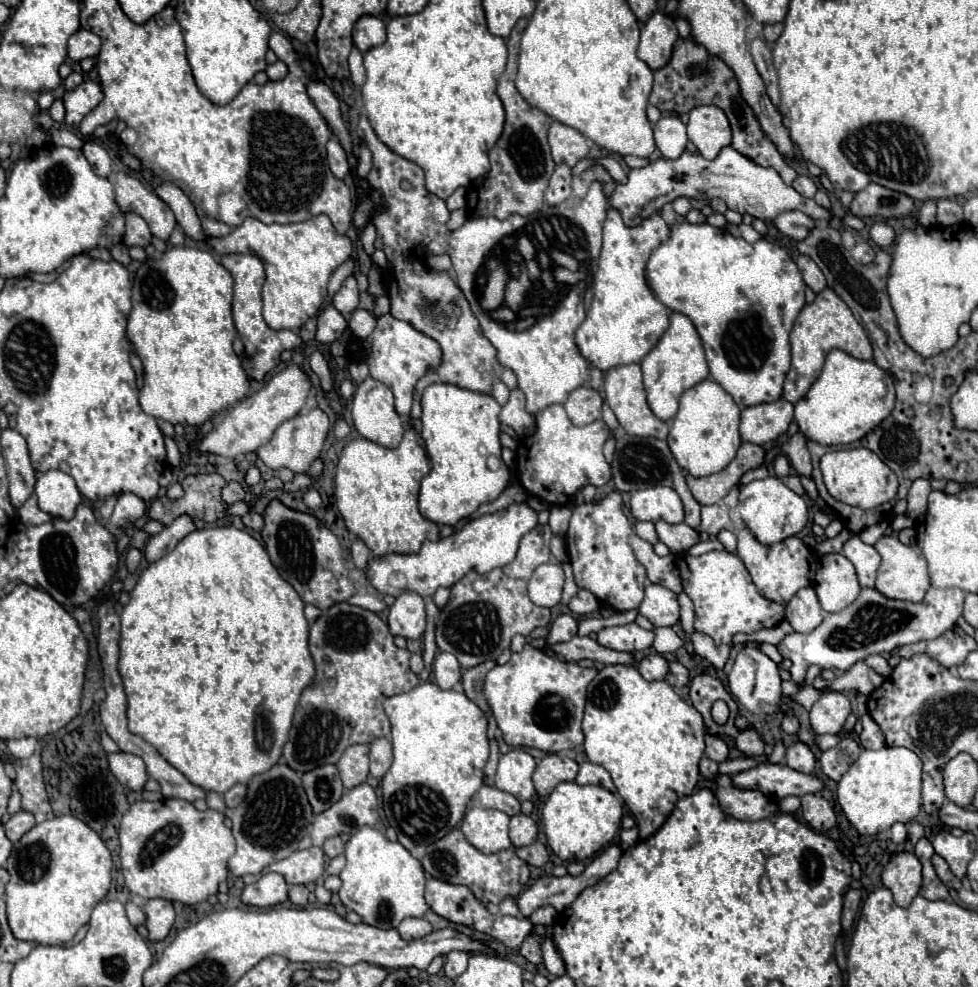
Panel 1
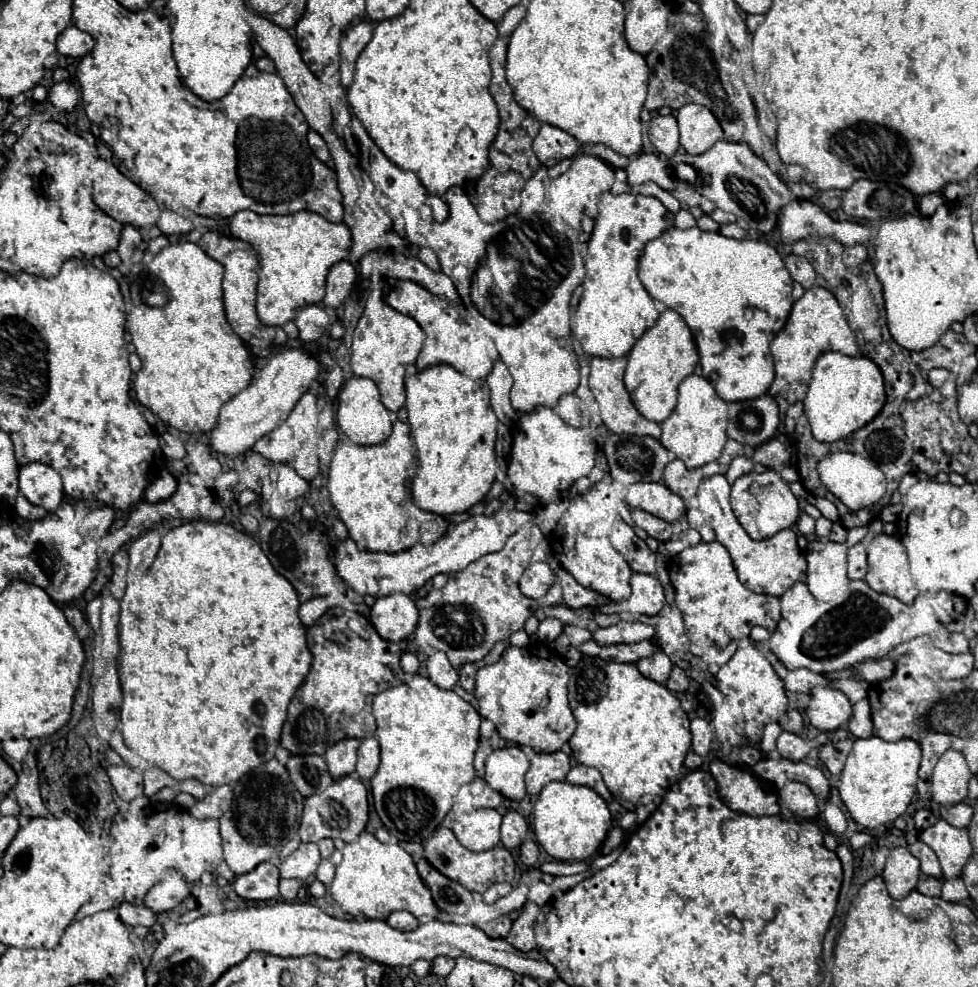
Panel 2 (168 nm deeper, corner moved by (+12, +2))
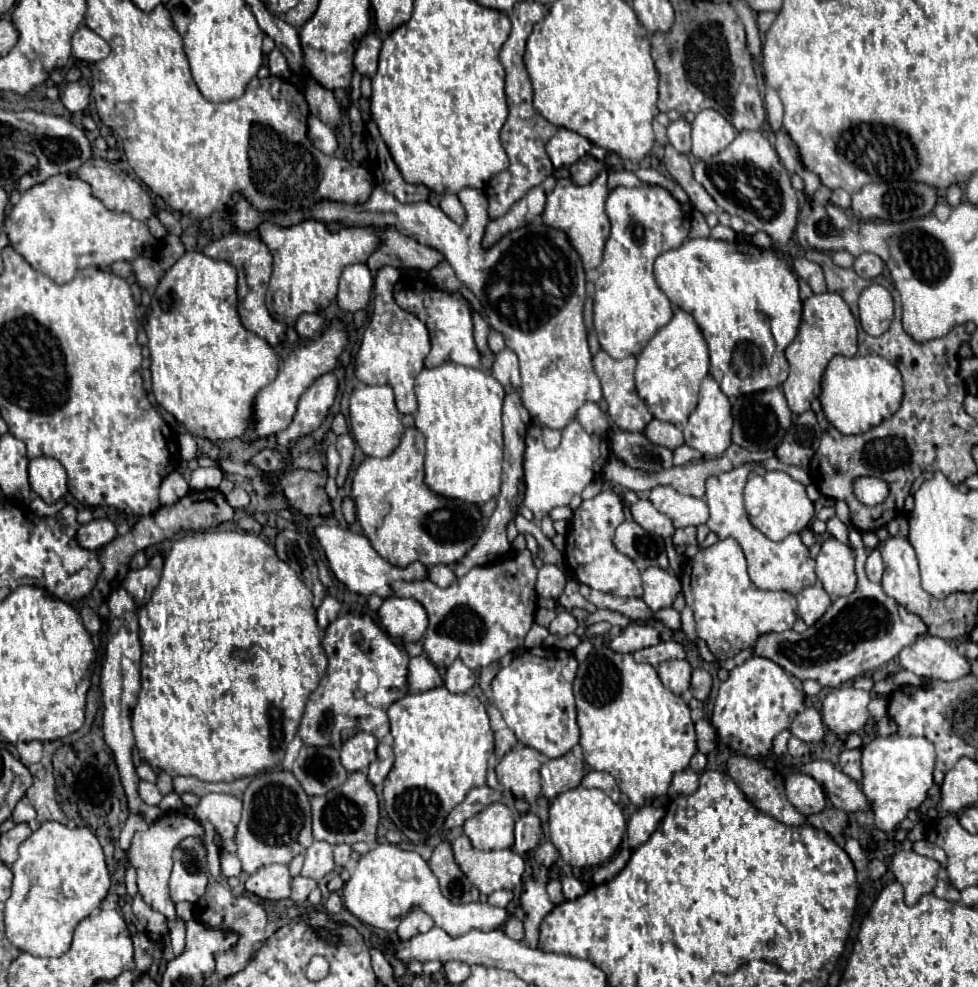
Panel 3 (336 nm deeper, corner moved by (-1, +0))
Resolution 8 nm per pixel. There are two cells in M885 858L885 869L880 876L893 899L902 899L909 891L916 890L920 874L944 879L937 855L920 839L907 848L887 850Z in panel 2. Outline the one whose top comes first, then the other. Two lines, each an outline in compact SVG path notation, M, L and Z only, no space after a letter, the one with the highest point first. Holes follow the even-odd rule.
M919 839L914 845L909 845L907 849L911 855L918 859L920 874L935 877L935 879L944 879L937 855L925 843L922 843Z
M893 847L886 851L885 869L881 878L893 899L902 899L911 890L916 890L919 861L905 847Z

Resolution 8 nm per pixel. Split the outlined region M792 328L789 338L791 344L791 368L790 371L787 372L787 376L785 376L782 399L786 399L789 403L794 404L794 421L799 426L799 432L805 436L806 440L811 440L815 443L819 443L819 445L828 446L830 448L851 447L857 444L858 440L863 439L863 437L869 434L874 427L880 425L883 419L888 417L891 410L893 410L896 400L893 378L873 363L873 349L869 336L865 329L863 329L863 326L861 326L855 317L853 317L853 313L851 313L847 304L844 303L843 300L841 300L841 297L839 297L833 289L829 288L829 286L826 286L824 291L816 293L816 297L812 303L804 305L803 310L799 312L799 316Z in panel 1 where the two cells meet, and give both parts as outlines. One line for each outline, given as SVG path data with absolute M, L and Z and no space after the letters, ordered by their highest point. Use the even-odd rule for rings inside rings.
M826 286L824 291L816 293L812 303L804 305L792 328L789 338L791 368L785 376L782 391L782 399L786 399L791 404L796 404L811 388L811 384L821 373L826 355L830 351L839 349L863 361L873 358L873 349L865 329L853 317L847 304L829 286Z
M835 349L826 355L821 373L811 388L794 404L794 421L806 440L830 448L851 447L888 417L895 400L893 378L873 360L863 361Z

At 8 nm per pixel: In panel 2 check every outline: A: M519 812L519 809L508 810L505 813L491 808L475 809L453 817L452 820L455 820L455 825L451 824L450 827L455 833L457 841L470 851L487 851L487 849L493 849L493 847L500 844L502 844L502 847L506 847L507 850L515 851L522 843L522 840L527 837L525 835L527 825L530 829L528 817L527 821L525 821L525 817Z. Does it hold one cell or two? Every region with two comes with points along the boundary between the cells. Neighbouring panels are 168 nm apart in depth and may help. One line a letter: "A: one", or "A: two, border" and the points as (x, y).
A: two, border (503, 813), (499, 826), (500, 843)

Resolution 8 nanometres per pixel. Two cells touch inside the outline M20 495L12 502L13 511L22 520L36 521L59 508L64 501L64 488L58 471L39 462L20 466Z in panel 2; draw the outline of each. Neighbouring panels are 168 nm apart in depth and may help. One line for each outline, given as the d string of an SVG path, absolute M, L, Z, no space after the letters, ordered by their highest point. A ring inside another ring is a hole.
M39 462L20 466L19 492L33 505L46 509L48 513L59 508L64 501L64 488L58 471Z
M23 494L18 495L12 505L15 505L15 507L12 507L13 511L21 516L22 520L28 520L29 522L43 519L48 514L45 508L33 505Z

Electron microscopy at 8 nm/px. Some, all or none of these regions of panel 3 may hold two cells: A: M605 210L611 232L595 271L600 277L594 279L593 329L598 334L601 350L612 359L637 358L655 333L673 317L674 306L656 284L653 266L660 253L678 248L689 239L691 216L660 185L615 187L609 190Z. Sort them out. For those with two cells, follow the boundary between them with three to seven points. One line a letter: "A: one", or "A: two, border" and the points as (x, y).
A: one

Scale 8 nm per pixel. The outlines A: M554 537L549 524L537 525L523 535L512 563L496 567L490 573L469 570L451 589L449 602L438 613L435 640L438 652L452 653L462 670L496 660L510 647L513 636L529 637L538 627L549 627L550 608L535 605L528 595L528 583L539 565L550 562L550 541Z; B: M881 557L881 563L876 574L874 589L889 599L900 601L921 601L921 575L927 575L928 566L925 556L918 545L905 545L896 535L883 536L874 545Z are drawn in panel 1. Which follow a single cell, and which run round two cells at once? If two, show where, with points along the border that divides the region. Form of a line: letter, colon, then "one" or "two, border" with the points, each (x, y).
A: one
B: one

